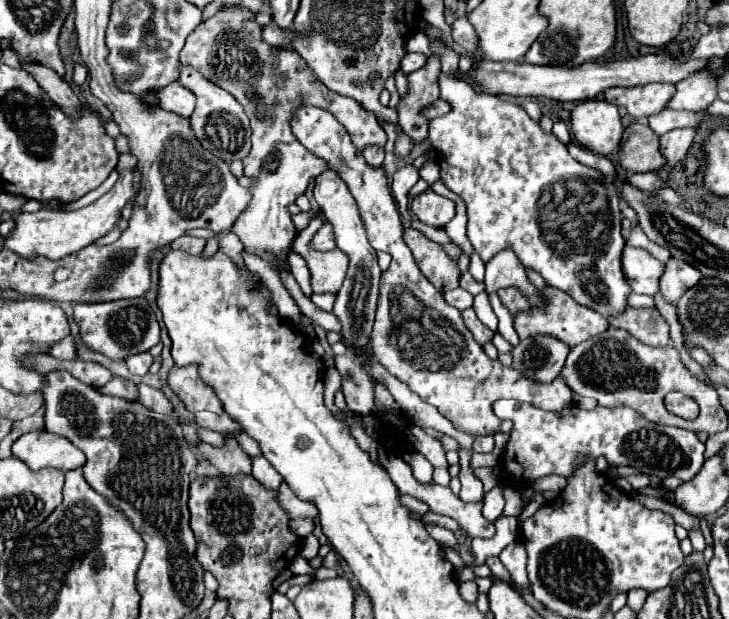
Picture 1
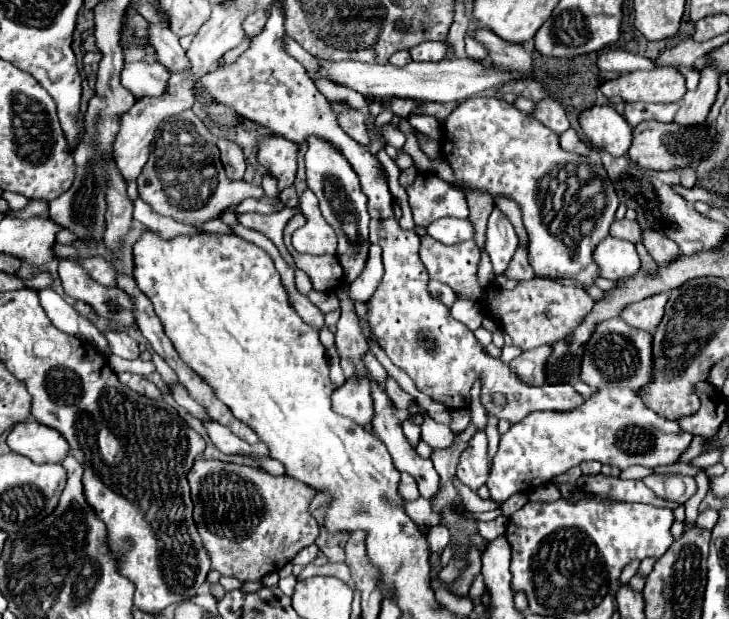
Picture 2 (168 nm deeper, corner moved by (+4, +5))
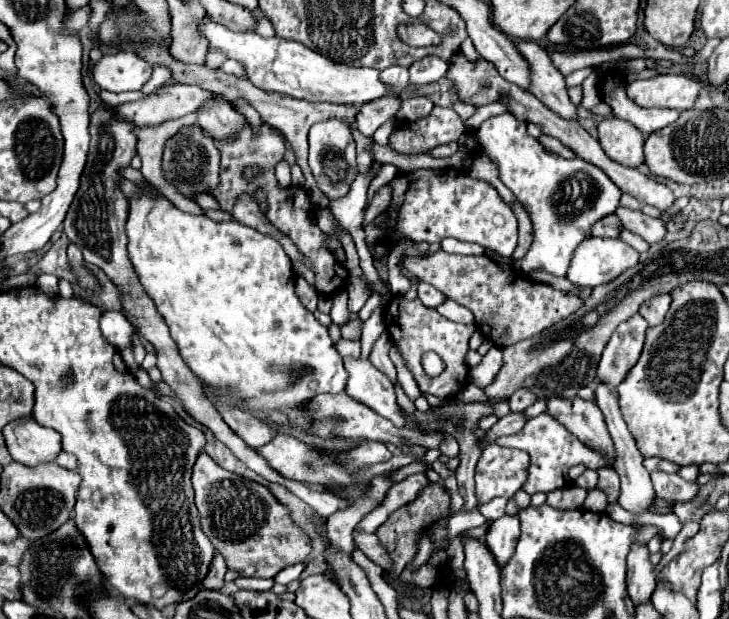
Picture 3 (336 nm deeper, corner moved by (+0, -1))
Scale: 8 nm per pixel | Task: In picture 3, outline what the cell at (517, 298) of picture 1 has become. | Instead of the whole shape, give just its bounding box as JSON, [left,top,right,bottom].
[511,202,533,260]

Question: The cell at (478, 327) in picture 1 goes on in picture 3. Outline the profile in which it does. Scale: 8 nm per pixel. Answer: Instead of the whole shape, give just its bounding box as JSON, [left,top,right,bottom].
[437,298,475,326]

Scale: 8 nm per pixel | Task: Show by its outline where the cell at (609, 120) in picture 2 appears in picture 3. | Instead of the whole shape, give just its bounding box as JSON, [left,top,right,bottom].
[599,118,645,166]

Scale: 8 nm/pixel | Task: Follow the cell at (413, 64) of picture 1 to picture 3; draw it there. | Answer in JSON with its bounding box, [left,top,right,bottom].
[379,66,409,96]

